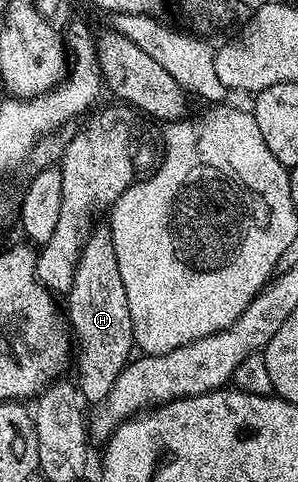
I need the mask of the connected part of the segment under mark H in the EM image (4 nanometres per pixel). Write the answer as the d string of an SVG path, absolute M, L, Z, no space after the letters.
M95 224L86 237L76 263L72 287L64 297L64 313L76 342L76 353L78 349L76 384L81 400L97 403L112 391L120 371L130 364L136 349L132 315L128 311L128 291L124 291L124 279L120 279L109 224Z

